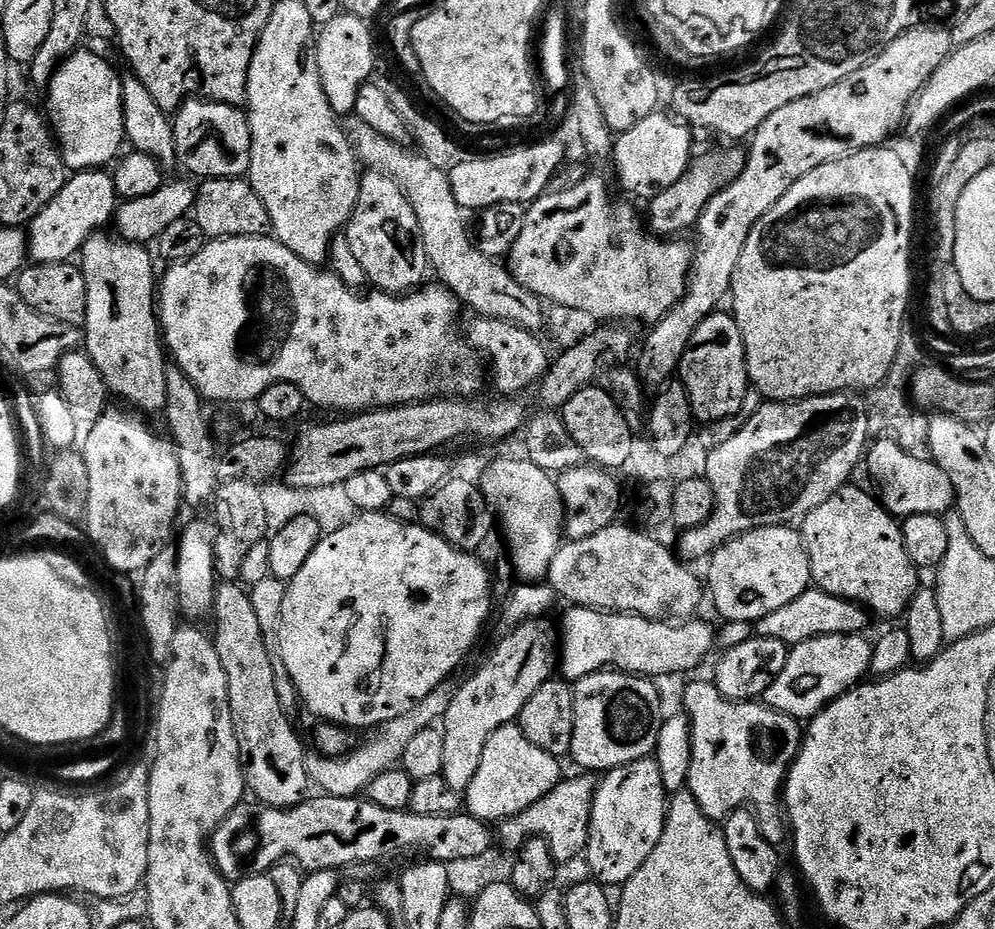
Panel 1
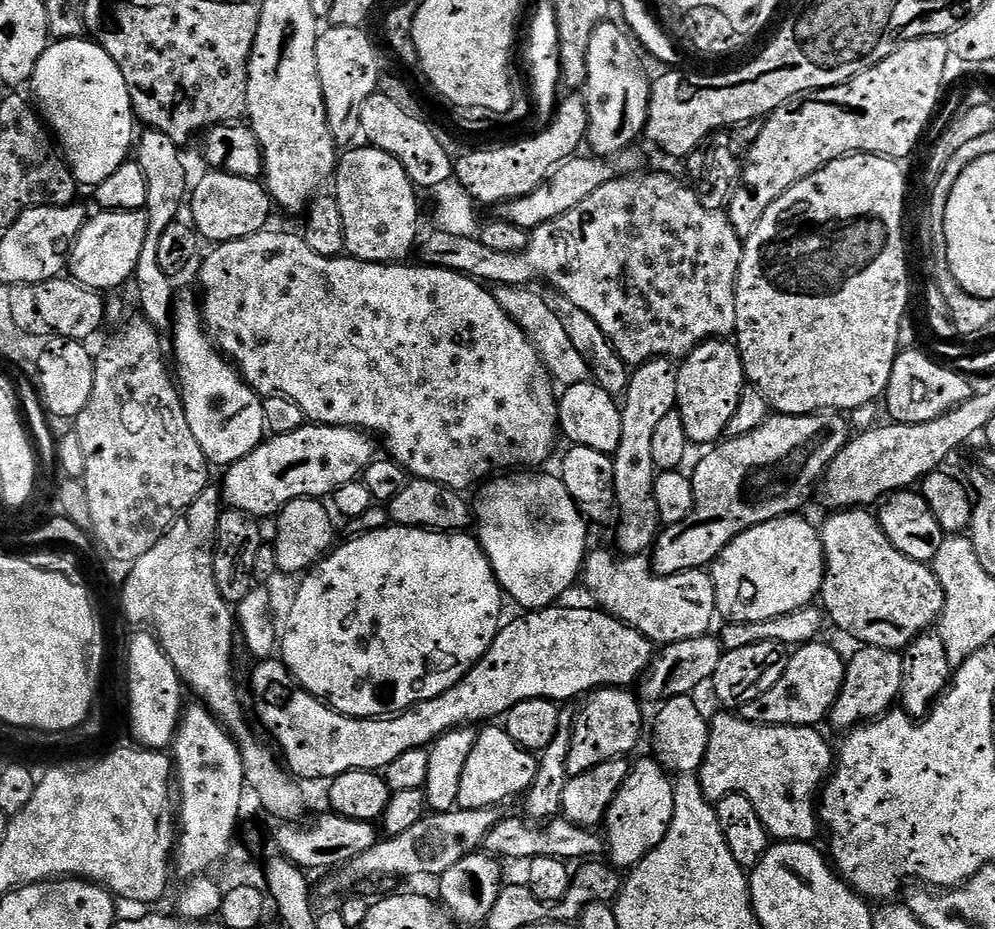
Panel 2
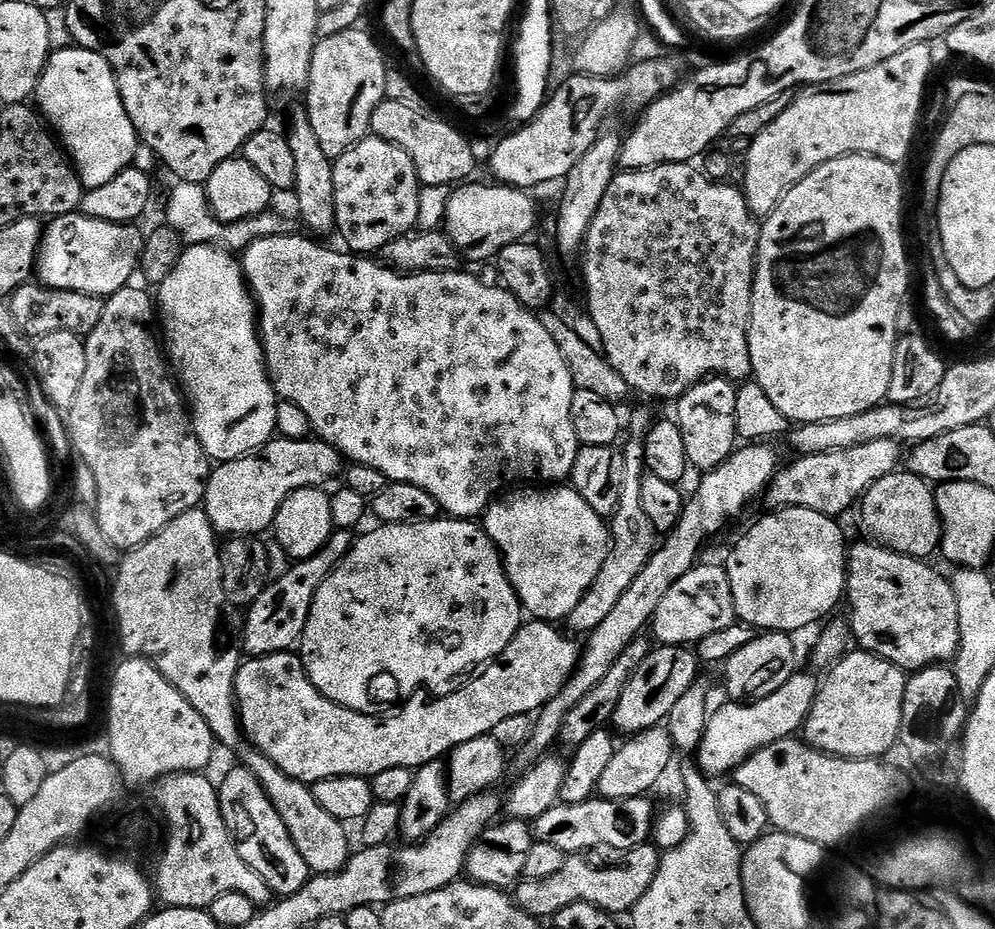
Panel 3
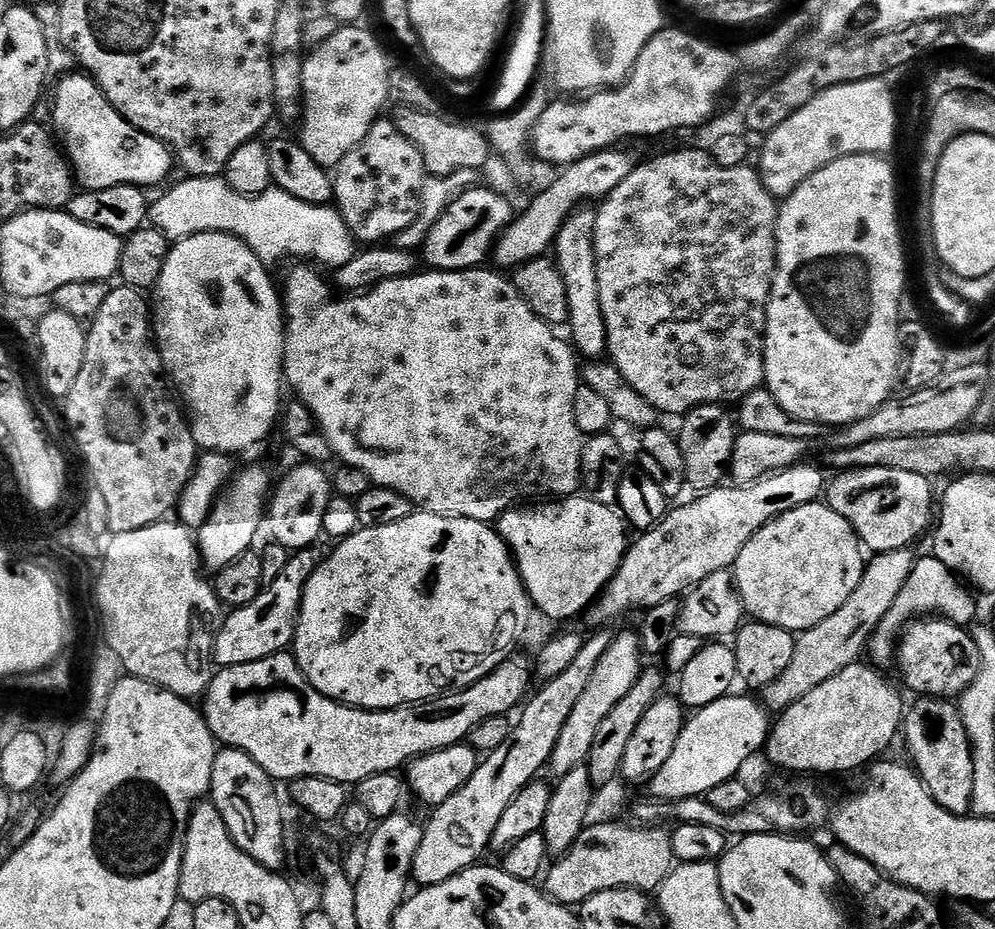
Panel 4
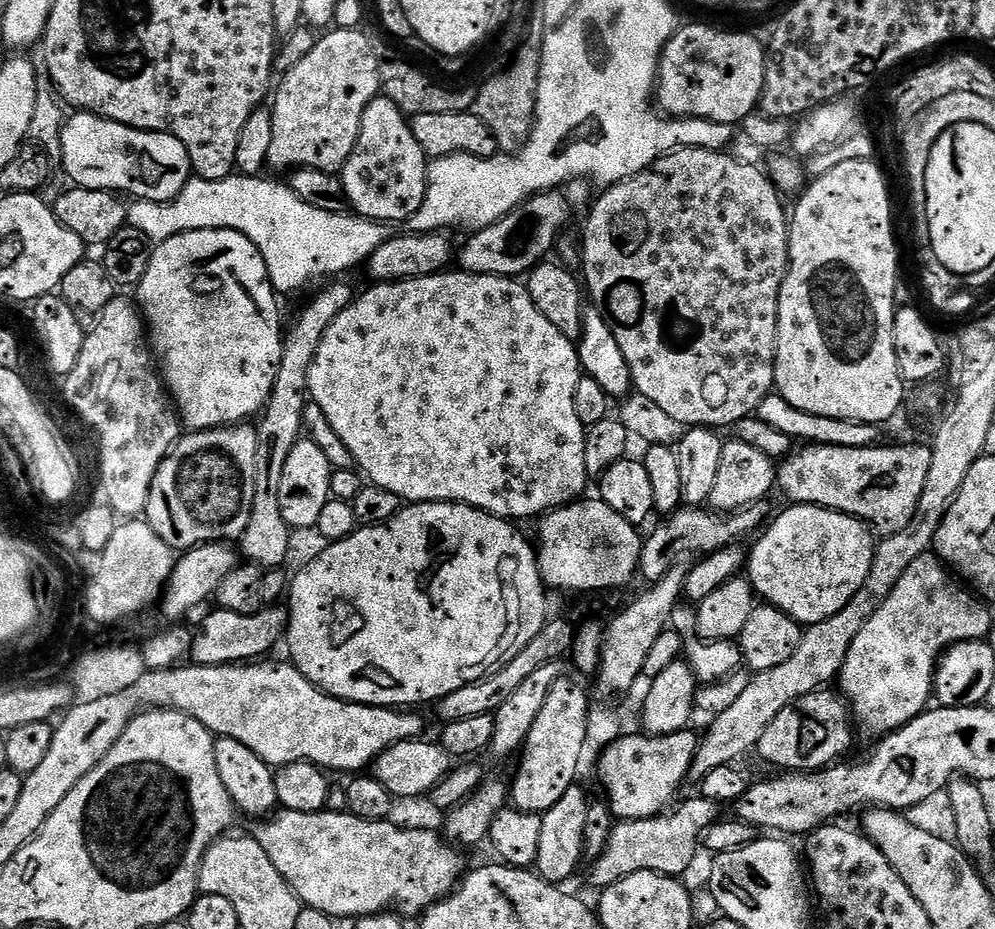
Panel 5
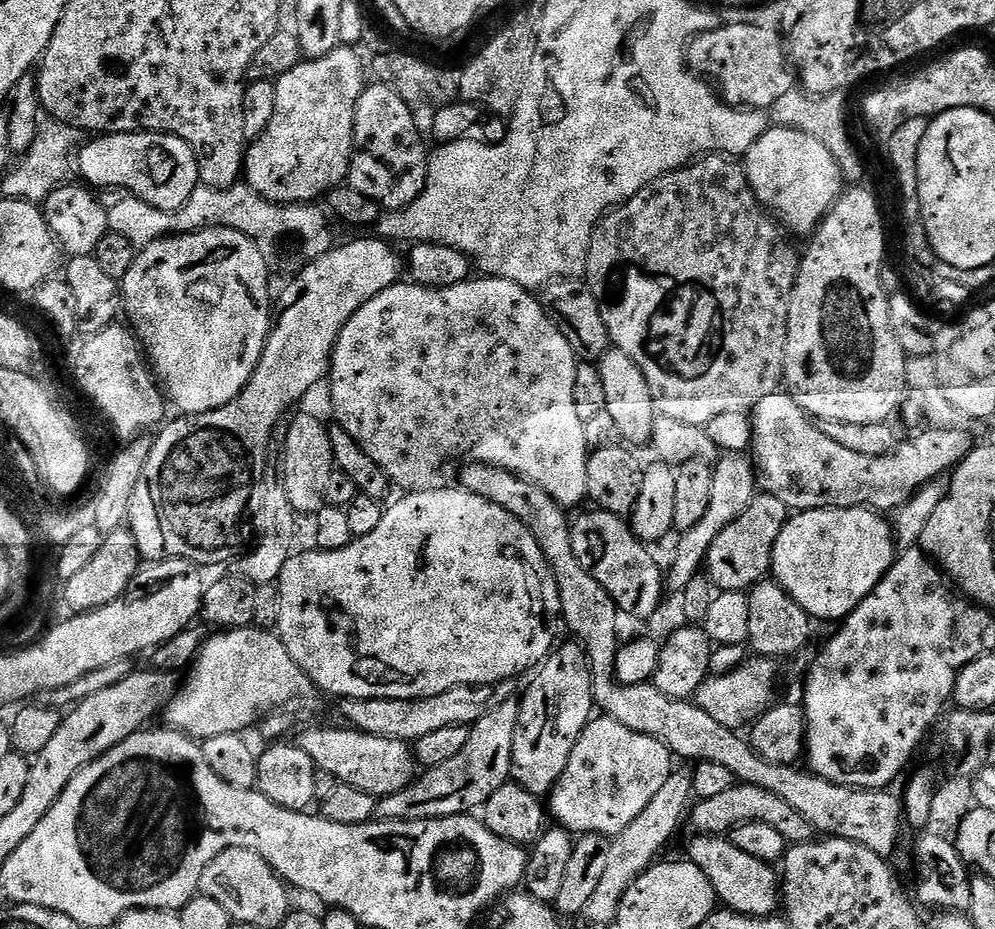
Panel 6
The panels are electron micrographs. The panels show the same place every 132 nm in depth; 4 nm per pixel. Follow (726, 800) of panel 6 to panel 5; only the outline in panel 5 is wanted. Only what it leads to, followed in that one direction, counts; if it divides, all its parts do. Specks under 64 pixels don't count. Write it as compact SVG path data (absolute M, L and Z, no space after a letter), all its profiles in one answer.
M699 794L693 796L693 800L681 799L671 810L659 816L651 816L649 820L619 821L609 834L605 852L591 865L592 884L596 890L608 888L624 876L639 872L683 877L683 872L691 866L696 851L701 851L709 826L716 823L722 812L721 805L710 802Z

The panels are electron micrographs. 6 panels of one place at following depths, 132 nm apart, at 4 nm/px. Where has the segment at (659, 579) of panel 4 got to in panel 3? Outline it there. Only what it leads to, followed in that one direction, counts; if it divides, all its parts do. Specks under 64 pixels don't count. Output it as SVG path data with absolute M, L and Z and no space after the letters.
M879 439L877 442L870 442L863 446L851 447L850 450L834 451L826 455L803 456L796 459L797 461L790 466L781 467L775 478L772 480L765 492L764 502L767 502L768 508L779 510L781 508L810 508L818 510L827 516L838 518L851 505L852 507L863 497L868 491L870 485L880 481L882 478L897 471L899 460L901 463L902 452L900 456L901 445L890 439Z

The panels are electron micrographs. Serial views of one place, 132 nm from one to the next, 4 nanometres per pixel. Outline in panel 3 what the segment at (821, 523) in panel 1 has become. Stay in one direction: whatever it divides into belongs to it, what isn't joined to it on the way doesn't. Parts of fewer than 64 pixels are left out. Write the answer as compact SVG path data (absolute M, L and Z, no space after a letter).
M863 542L864 544L852 544L850 551L848 553L848 587L846 589L846 608L848 604L848 608L850 611L852 611L852 620L850 619L850 632L851 635L854 637L855 643L856 640L861 649L865 652L873 652L875 656L881 656L882 658L886 658L890 663L896 664L899 666L899 668L904 669L905 673L911 674L913 672L918 672L922 668L929 668L931 664L943 664L947 665L949 662L952 662L956 658L956 654L959 650L959 638L960 638L960 632L959 632L959 610L958 610L958 602L956 601L956 594L955 590L952 588L949 577L946 576L939 576L938 573L935 572L934 569L931 568L931 563L925 562L923 560L915 560L912 556L903 556L902 554L898 554L897 552L892 552L889 550L889 548L882 548L879 544L875 542Z

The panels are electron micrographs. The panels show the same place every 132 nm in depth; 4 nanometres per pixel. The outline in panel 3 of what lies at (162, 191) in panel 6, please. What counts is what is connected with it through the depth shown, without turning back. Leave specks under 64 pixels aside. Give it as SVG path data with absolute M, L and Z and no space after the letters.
M79 46L71 47L72 48L60 49L57 47L55 51L49 55L44 70L40 72L40 84L36 88L34 100L40 103L40 105L38 105L38 111L41 117L46 121L49 129L58 137L59 143L62 145L65 153L70 157L77 174L80 175L80 180L84 183L85 189L97 188L98 186L106 186L106 182L110 182L110 178L114 178L122 170L133 167L135 160L132 159L136 156L136 148L138 149L138 137L134 126L130 122L130 114L126 114L126 106L122 102L120 91L118 90L116 71L110 66L110 62L106 62L106 58L102 58L102 54L98 54L97 52L91 52Z

